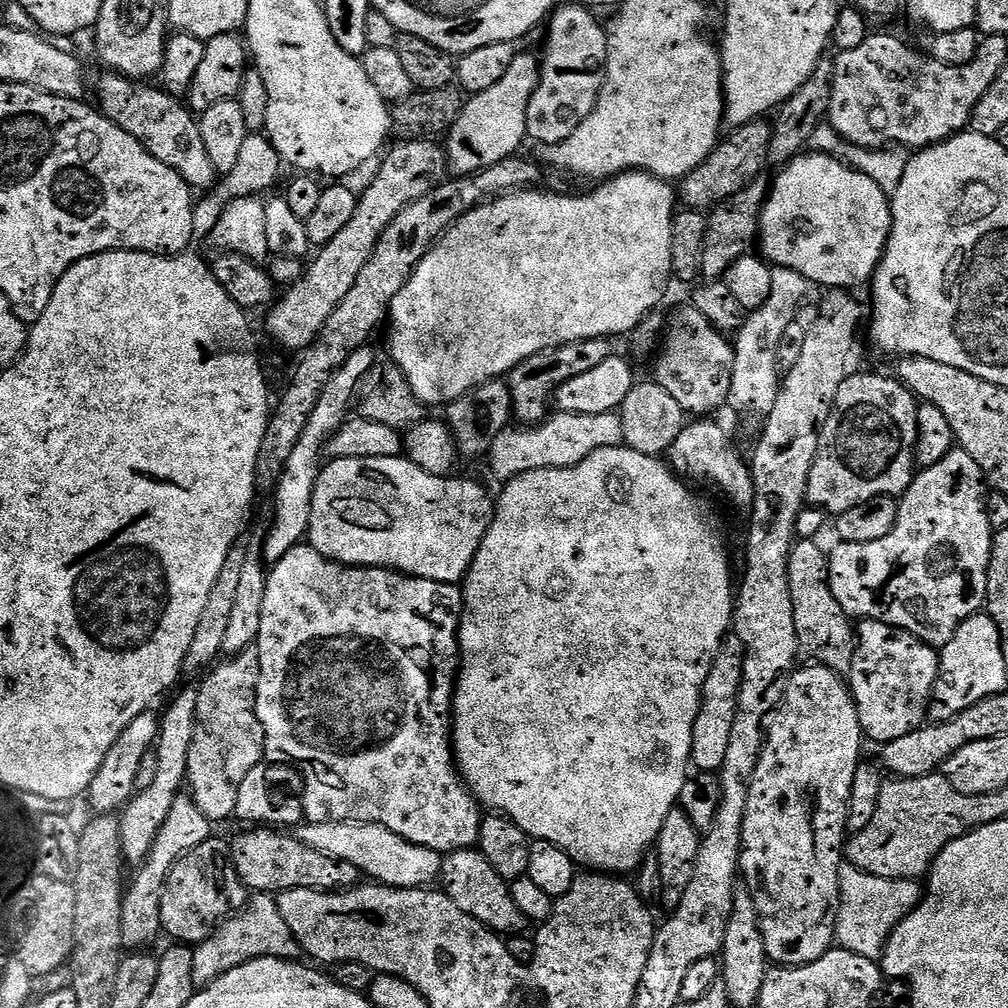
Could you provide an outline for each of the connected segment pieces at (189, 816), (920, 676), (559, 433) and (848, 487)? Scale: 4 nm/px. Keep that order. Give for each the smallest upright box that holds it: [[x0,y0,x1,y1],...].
[[122,795,213,950],[850,621,940,746],[486,411,623,482],[807,371,920,514]]

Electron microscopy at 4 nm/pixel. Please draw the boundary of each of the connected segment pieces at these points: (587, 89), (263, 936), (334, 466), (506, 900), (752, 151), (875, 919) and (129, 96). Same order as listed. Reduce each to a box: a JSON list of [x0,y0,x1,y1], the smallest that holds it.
[[526,4,608,144],[192,892,301,989],[307,455,494,585],[439,848,529,938],[678,118,773,210],[837,864,923,961],[96,70,218,190]]

